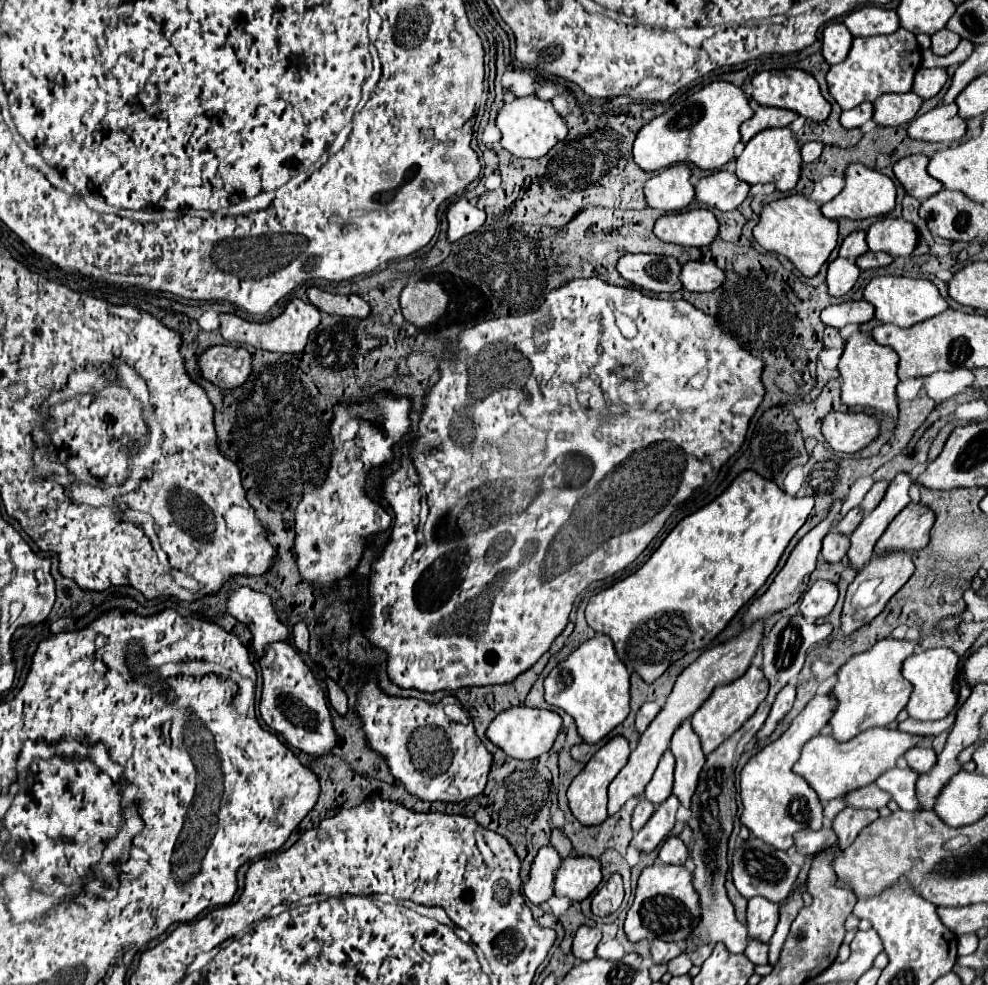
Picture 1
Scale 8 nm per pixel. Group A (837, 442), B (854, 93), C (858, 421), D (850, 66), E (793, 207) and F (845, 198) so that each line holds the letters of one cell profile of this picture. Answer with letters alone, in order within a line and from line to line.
A C
B D
E
F

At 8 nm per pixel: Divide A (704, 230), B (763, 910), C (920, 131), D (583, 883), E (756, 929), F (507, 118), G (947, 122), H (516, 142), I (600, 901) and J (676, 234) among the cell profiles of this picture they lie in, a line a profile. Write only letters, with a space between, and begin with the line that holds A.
A J
B E
C G
D
F H
I

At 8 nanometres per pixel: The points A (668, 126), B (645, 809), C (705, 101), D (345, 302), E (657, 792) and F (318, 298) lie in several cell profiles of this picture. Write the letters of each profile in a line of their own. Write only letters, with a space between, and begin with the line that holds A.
A C
B
D F
E

